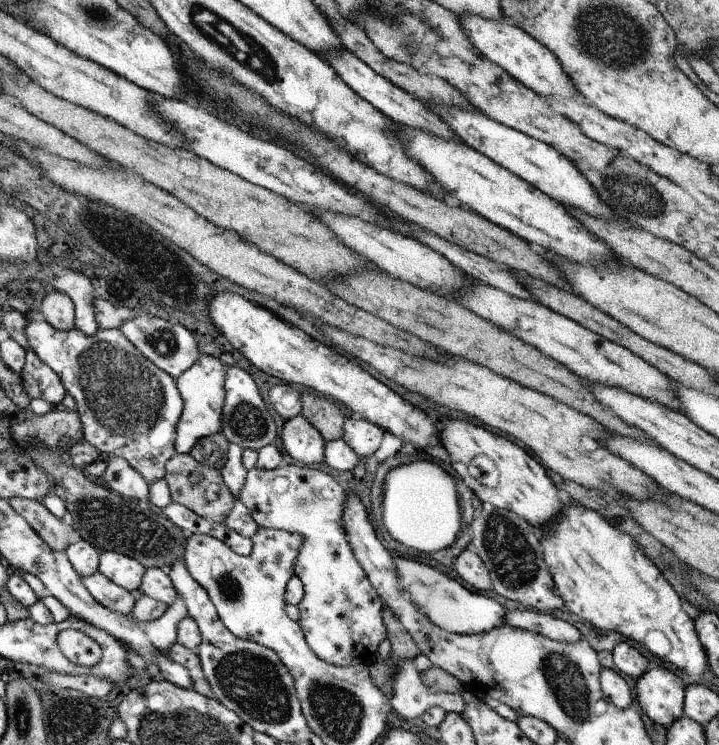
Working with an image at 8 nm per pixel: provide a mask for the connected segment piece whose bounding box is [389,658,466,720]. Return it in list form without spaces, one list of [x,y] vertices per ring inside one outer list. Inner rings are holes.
[[[403,660],[402,668],[398,668],[392,676],[393,690],[389,697],[391,708],[406,720],[421,717],[428,708],[437,705],[442,705],[452,712],[464,712],[466,702],[463,692],[440,694],[430,690],[422,682],[414,660]]]

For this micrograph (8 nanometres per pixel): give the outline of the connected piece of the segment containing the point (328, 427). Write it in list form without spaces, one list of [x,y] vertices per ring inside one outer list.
[[[301,394],[302,412],[322,434],[326,441],[334,441],[344,436],[344,421],[347,419],[341,408],[331,398],[309,394]]]

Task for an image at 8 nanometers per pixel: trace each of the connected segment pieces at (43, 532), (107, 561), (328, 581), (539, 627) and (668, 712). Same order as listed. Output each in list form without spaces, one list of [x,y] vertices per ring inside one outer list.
[[[12,497],[8,502],[14,508],[14,512],[18,512],[52,550],[65,552],[70,546],[68,535],[73,527],[68,519],[54,516],[37,500]]]
[[[103,551],[99,560],[99,571],[122,588],[133,592],[140,590],[140,580],[144,580],[144,565],[134,557],[116,551]]]
[[[283,464],[282,466],[275,468],[274,470],[258,469],[254,467],[247,471],[246,480],[244,481],[244,486],[242,487],[242,492],[240,492],[240,500],[246,505],[246,508],[249,508],[249,511],[253,515],[253,519],[257,521],[257,524],[260,527],[274,528],[274,529],[284,529],[288,532],[298,532],[302,536],[306,536],[306,542],[302,544],[301,554],[298,555],[295,570],[298,578],[302,580],[304,588],[304,598],[300,601],[300,604],[297,604],[297,607],[300,611],[300,620],[298,624],[301,625],[301,628],[304,630],[305,639],[309,643],[309,647],[313,649],[314,654],[318,656],[319,659],[324,660],[331,665],[336,665],[339,667],[354,667],[354,666],[372,666],[374,663],[378,662],[378,646],[383,640],[387,638],[387,630],[383,621],[384,614],[384,603],[380,598],[380,595],[376,592],[374,586],[369,581],[369,578],[366,576],[366,571],[362,570],[360,562],[356,560],[352,548],[350,548],[350,542],[346,538],[346,532],[342,528],[342,514],[344,514],[344,504],[346,504],[346,494],[347,489],[340,485],[334,478],[323,472],[322,470],[315,469],[314,467],[308,466],[295,466],[294,464]]]
[[[535,609],[505,610],[504,625],[520,630],[534,632],[558,642],[576,642],[580,640],[580,630],[572,624],[552,616],[550,613],[541,613]]]
[[[665,667],[647,670],[637,678],[636,698],[642,710],[666,728],[684,715],[684,682]]]

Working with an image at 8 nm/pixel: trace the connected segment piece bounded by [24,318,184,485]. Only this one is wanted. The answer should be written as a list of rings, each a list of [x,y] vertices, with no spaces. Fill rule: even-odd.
[[[34,318],[27,321],[24,334],[74,398],[84,440],[100,452],[125,458],[149,485],[165,478],[165,468],[176,454],[177,426],[184,414],[176,379],[144,356],[119,329],[98,328],[88,336],[76,327],[56,329],[49,321]]]

